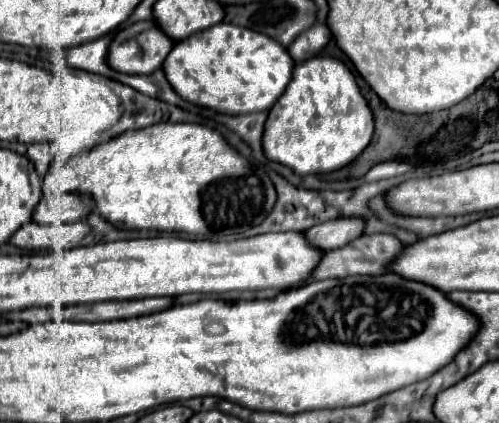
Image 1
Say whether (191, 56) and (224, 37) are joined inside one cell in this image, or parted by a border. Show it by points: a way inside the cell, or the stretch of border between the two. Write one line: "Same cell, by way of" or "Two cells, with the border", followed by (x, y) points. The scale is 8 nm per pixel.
Same cell, by way of (196, 56)

